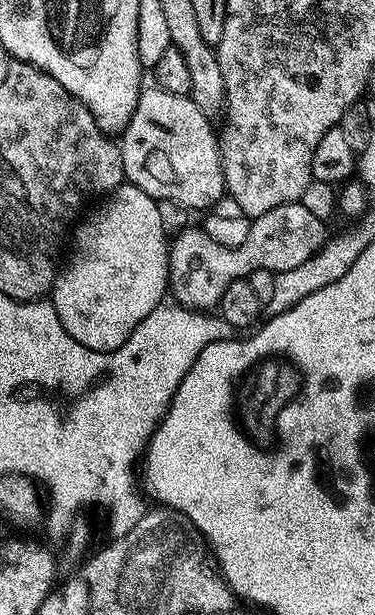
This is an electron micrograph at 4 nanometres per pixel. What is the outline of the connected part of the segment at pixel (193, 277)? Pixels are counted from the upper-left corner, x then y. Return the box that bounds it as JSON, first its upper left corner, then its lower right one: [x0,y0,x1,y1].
[169,203,329,311]

